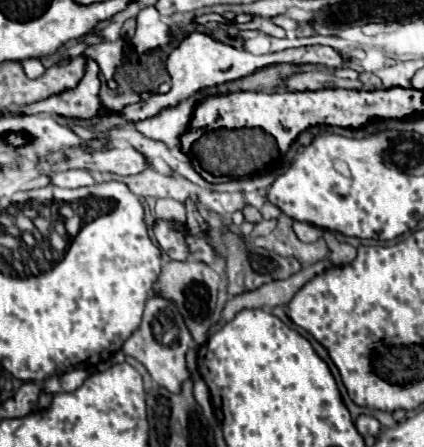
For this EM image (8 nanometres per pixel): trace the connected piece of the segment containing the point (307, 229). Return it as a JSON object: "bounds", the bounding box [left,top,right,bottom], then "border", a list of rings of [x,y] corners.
{"bounds":[292,221,322,243],"border":[[[294,221],[292,229],[294,229],[296,237],[298,237],[300,241],[304,241],[304,243],[312,243],[312,241],[316,241],[316,239],[320,239],[320,237],[322,237],[322,229],[318,229],[318,227],[310,225],[310,223]]]}

